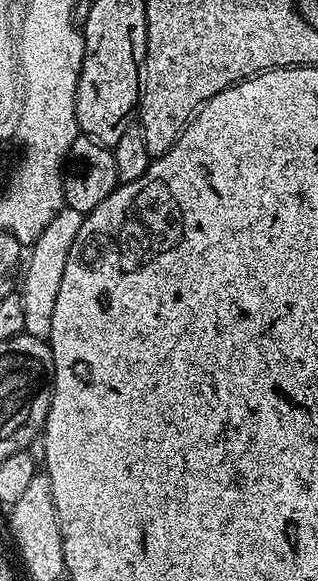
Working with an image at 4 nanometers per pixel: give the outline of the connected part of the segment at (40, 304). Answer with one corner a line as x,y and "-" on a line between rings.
65,206
56,214
54,221
46,225
46,229
31,244
32,256
27,256
28,272
24,275
24,304
26,305
25,332
39,339
48,340
50,329
54,325
54,304
58,302
58,285
62,285
62,269
66,269
66,257
70,257
70,245
74,245
74,237
78,237
78,229
82,229
84,215
81,208

